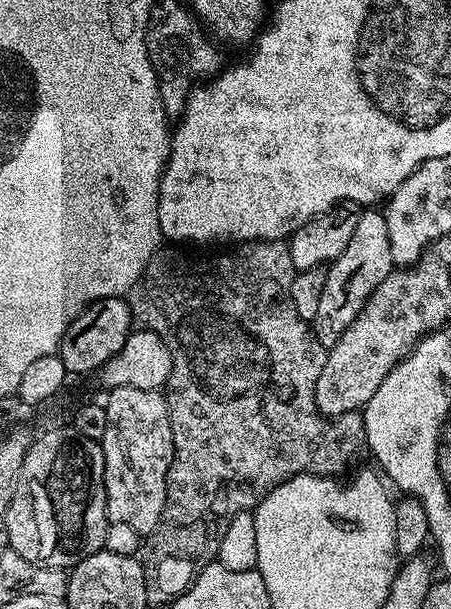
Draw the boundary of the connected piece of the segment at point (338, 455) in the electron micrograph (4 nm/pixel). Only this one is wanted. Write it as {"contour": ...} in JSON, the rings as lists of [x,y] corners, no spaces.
{"contour":[[[254,239],[241,241],[236,244],[234,251],[225,251],[222,255],[205,255],[200,259],[197,255],[184,255],[184,250],[165,251],[154,255],[147,265],[139,281],[133,286],[127,296],[129,312],[133,314],[134,324],[138,328],[154,331],[167,345],[171,353],[171,373],[165,382],[163,394],[169,410],[171,433],[173,434],[173,460],[167,473],[167,489],[165,491],[165,508],[161,514],[161,524],[157,526],[153,544],[149,547],[149,559],[157,563],[157,567],[149,567],[147,571],[150,580],[157,583],[165,591],[180,593],[193,582],[195,566],[193,563],[204,565],[214,562],[221,548],[223,537],[231,525],[234,515],[240,511],[254,508],[258,501],[269,491],[281,483],[286,483],[294,475],[323,475],[336,476],[357,454],[366,450],[365,420],[358,412],[348,411],[345,415],[326,417],[317,410],[315,401],[315,385],[319,373],[325,364],[326,348],[322,347],[313,328],[306,320],[299,317],[295,305],[289,296],[289,286],[294,277],[293,262],[289,256],[288,242],[279,239]]]}

